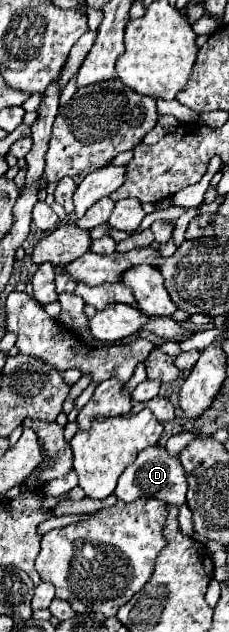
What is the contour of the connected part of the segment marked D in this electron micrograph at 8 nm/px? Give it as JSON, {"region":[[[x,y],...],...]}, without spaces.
{"region":[[[153,445],[149,449],[143,449],[137,459],[125,469],[125,473],[121,475],[115,495],[117,499],[129,503],[135,501],[137,497],[157,497],[165,503],[177,505],[181,507],[185,503],[185,493],[187,493],[187,481],[185,481],[185,471],[181,467],[179,457],[173,457],[167,453],[165,447]]]}

